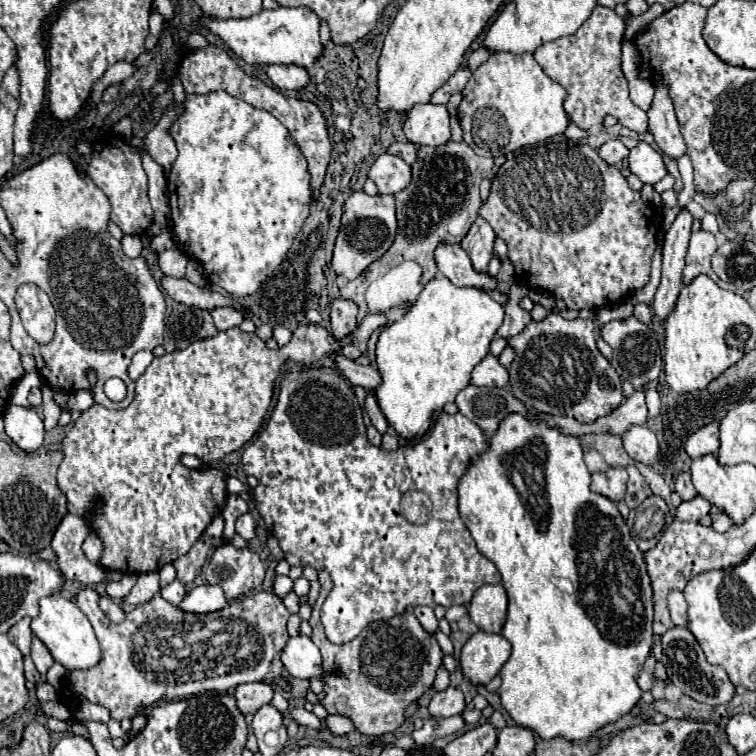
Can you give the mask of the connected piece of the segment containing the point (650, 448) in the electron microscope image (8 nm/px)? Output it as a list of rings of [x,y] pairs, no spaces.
[[[636,425],[632,429],[628,429],[622,435],[622,443],[624,449],[628,451],[628,455],[644,465],[652,465],[660,453],[660,445],[656,435],[646,427],[646,425]]]

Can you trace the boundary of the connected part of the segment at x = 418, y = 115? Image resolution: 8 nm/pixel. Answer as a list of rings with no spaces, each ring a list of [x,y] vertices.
[[[416,105],[404,121],[404,133],[416,145],[444,145],[450,141],[450,115],[444,105]]]

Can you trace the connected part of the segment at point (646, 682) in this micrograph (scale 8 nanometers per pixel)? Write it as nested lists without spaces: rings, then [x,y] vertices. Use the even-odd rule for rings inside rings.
[[[650,655],[648,657],[648,661],[646,661],[646,667],[644,667],[644,671],[640,673],[640,677],[638,677],[638,685],[640,685],[640,689],[642,691],[650,691],[652,689],[652,681],[654,681],[654,677],[652,677],[652,673],[654,673],[654,655]]]

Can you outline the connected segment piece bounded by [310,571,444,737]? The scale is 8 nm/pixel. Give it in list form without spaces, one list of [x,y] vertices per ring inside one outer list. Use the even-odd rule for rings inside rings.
[[[328,571],[318,573],[322,589],[320,595],[312,607],[312,641],[320,647],[320,653],[324,655],[324,667],[326,671],[342,669],[342,677],[328,675],[322,679],[326,697],[322,699],[322,705],[330,715],[342,715],[348,717],[356,731],[380,737],[386,733],[396,731],[404,723],[404,711],[410,703],[418,701],[426,689],[432,687],[436,669],[442,665],[442,649],[436,643],[434,635],[426,633],[418,619],[412,613],[396,615],[388,621],[372,623],[372,627],[366,627],[356,639],[344,645],[334,645],[326,639],[324,627],[320,623],[320,609],[326,599],[326,595],[332,589],[332,579]]]

